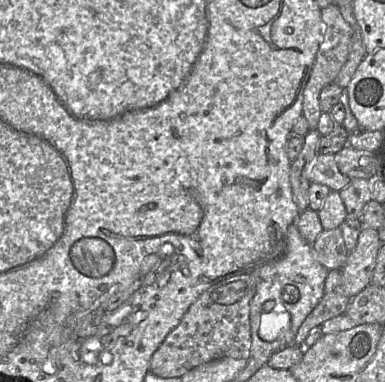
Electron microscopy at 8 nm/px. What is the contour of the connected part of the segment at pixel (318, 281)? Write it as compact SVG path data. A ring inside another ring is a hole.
M293 223L287 231L285 254L278 261L262 265L254 272L257 289L250 304L251 348L249 358L269 358L275 352L294 344L295 335L299 327L324 295L325 280L329 270L317 260L313 246L302 237L296 223ZM286 286L294 286L298 289L300 298L297 302L287 303L284 300L283 291ZM273 306L284 307L285 310L288 310L291 317L291 324L287 332L279 339L266 342L258 335L261 315L271 311Z

